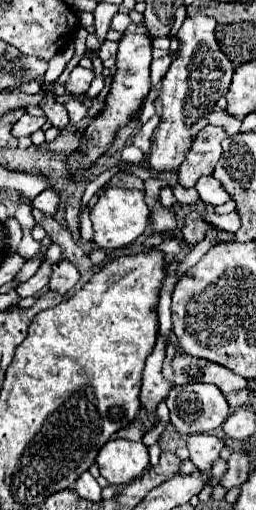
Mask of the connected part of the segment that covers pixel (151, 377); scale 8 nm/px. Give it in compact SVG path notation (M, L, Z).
M158 336L154 352L146 360L144 378L142 378L142 406L148 410L148 416L150 416L152 424L158 424L158 420L154 416L156 404L160 400L164 400L170 392L170 384L160 374L162 362L164 362L164 338Z

